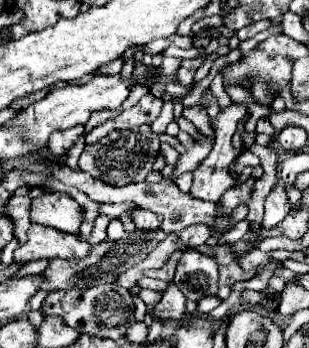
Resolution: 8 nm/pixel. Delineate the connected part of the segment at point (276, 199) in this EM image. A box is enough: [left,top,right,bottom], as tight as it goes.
[263,186,291,228]

